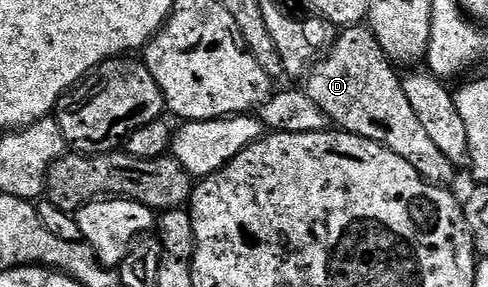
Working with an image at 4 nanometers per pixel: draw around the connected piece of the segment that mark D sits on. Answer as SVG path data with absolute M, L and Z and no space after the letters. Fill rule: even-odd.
M347 26L342 29L343 32L335 40L335 45L327 52L327 57L323 61L316 63L310 69L309 75L305 80L305 90L313 102L321 108L327 115L328 121L336 129L344 132L351 132L361 138L369 138L405 158L409 166L413 166L422 175L423 179L436 186L450 185L450 180L454 178L457 172L457 165L449 162L441 150L437 150L436 144L429 138L426 130L421 130L421 122L417 122L417 114L413 114L413 106L409 106L409 98L405 98L403 81L400 73L395 73L391 60L383 52L378 44L377 38L367 26Z

